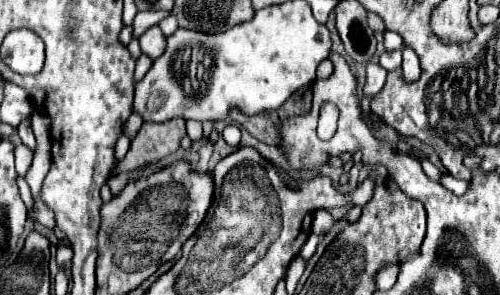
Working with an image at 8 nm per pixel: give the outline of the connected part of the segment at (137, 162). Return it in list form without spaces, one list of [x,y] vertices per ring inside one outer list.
[[[176,118],[162,124],[144,122],[138,136],[132,140],[132,146],[124,160],[118,161],[112,168],[112,176],[134,170],[142,164],[158,162],[164,156],[180,148],[180,140],[186,136],[186,122]]]

